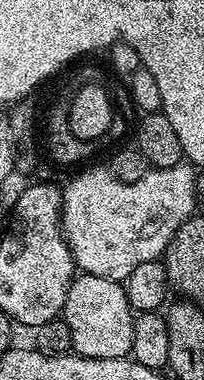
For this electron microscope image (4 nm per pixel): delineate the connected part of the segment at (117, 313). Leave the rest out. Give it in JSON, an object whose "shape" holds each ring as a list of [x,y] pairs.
{"shape":[[[79,273],[69,287],[61,319],[69,327],[71,347],[80,357],[117,359],[131,352],[135,318],[122,284],[101,275]]]}

